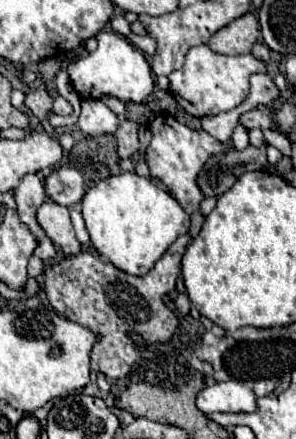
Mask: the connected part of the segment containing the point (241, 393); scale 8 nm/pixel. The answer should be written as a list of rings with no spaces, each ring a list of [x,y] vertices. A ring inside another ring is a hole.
[[[224,381],[204,387],[198,393],[196,401],[202,413],[240,413],[240,411],[256,411],[256,395],[252,389],[246,389],[240,381]]]

